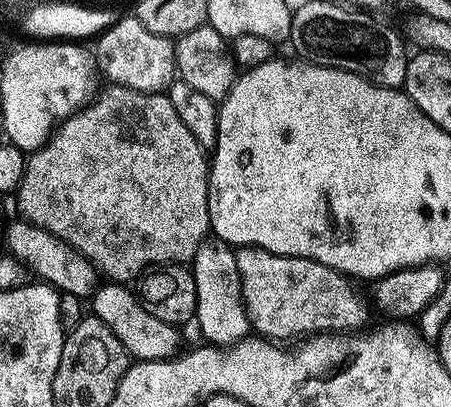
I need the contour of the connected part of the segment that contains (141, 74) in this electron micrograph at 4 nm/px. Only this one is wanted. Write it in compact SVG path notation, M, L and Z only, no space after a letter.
M123 16L113 26L97 35L93 44L92 56L97 72L101 76L103 73L107 82L127 85L145 93L161 93L175 80L174 46L171 38L148 31L148 27L144 27L144 23L140 23L137 16Z

